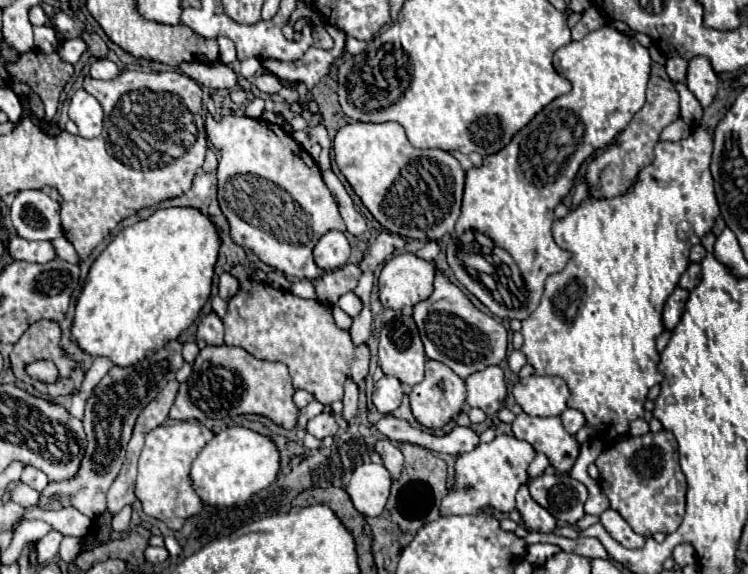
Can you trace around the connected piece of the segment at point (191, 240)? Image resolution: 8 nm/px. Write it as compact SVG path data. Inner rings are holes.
M169 207L163 211L155 211L153 215L149 215L147 219L137 221L135 225L125 227L103 251L101 255L95 259L95 263L91 265L89 277L85 281L85 287L81 289L81 295L77 299L77 307L75 307L75 319L73 319L73 339L77 341L77 345L87 351L89 355L97 357L109 357L115 365L133 365L135 361L141 361L143 357L149 357L151 353L155 353L157 349L161 349L167 341L177 339L199 315L199 311L203 309L203 305L207 303L209 295L211 295L211 283L213 283L213 269L217 265L217 257L219 257L219 245L221 245L221 235L219 235L219 227L211 221L211 217L195 207Z

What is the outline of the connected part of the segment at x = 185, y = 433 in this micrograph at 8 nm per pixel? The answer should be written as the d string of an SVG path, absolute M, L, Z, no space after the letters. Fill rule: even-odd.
M177 421L175 425L161 425L147 433L145 445L139 457L139 475L135 485L135 497L141 501L143 511L163 523L171 523L171 517L179 523L199 515L205 503L193 489L191 483L191 463L199 451L213 439L213 431L201 423Z

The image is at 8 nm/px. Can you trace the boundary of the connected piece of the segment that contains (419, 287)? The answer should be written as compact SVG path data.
M415 253L393 255L379 275L379 299L389 309L409 309L433 293L435 263Z

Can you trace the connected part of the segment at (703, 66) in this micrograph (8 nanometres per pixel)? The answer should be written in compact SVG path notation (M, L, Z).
M695 57L689 61L689 71L687 71L687 87L691 93L697 97L703 109L707 109L719 87L719 79L711 67L711 61L707 57Z

